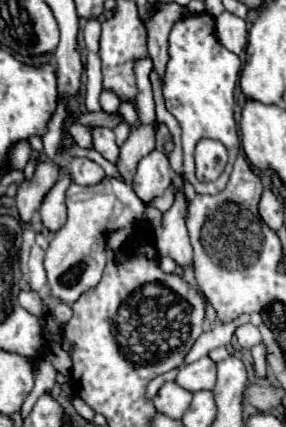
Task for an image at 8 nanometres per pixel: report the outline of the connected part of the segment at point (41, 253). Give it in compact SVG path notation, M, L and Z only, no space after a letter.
M37 233L35 245L31 247L31 253L29 253L29 285L33 291L43 291L47 285L47 275L45 275L45 267L43 267L43 257L45 257L47 245L49 245L49 241L41 233Z

